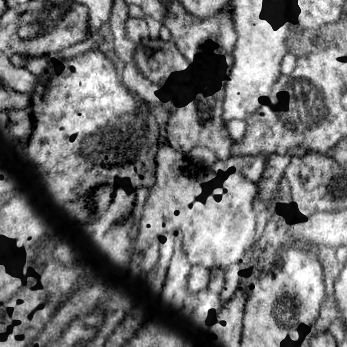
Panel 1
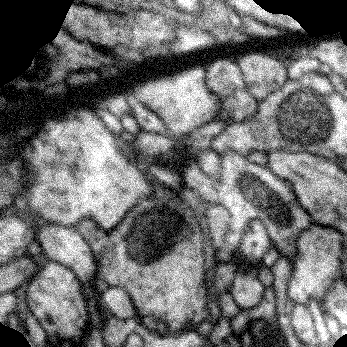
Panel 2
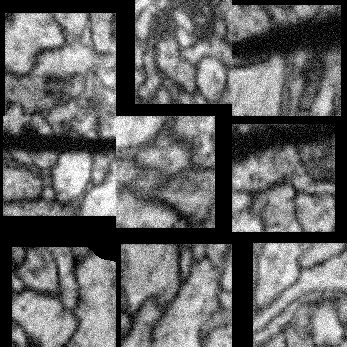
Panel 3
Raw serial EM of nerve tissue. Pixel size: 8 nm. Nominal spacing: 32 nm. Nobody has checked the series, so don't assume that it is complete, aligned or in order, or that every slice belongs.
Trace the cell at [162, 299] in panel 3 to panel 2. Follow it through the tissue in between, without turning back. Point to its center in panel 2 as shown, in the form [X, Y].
[76, 167]

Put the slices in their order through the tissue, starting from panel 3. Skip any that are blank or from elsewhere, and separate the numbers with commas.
3, 2, 1

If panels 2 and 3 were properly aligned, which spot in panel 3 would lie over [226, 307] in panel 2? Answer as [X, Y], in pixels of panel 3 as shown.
[186, 79]

